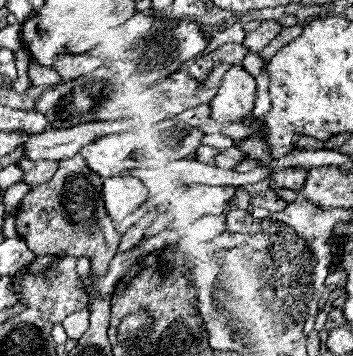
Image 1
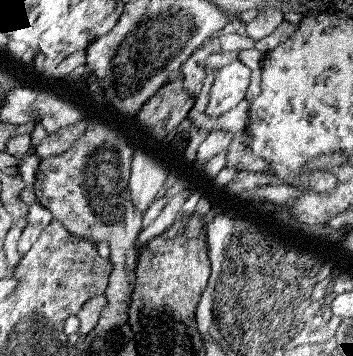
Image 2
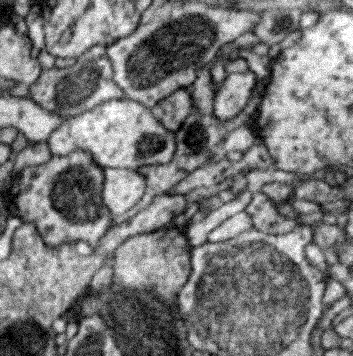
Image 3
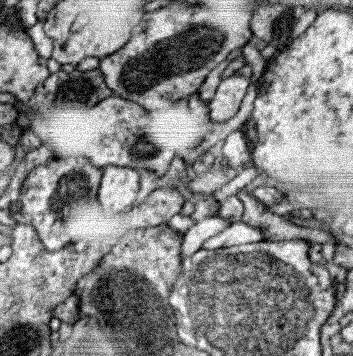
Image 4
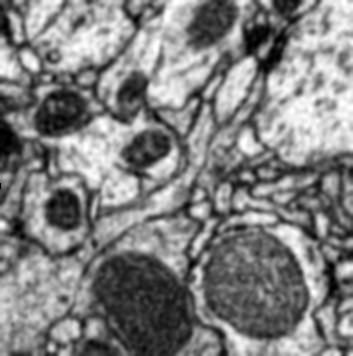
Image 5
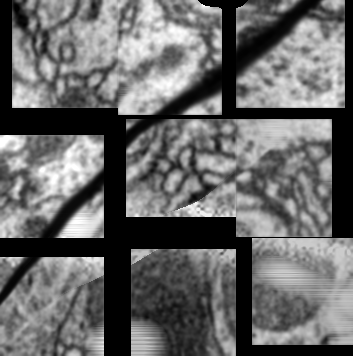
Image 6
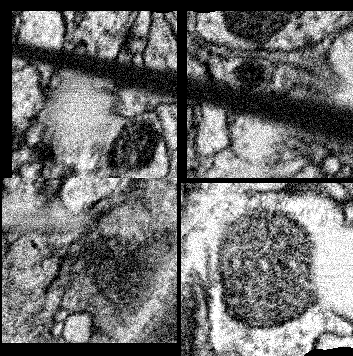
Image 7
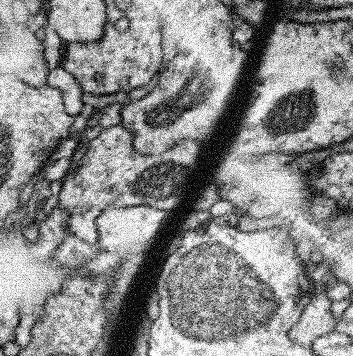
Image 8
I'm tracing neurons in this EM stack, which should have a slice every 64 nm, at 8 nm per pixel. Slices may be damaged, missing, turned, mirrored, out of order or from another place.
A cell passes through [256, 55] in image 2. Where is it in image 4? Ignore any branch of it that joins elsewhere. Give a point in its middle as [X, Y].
[253, 57]

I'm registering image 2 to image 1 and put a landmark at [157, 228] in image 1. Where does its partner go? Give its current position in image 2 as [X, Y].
[174, 206]

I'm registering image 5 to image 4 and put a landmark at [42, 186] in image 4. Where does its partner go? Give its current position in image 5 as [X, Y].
[40, 193]

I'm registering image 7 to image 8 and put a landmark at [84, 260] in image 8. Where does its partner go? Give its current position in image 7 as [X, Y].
[42, 229]

